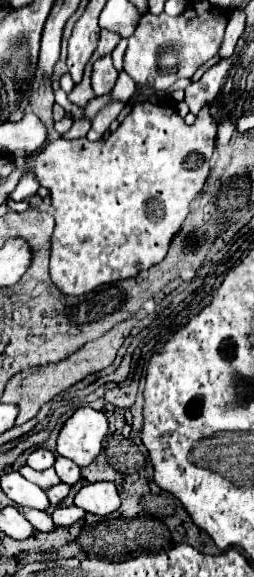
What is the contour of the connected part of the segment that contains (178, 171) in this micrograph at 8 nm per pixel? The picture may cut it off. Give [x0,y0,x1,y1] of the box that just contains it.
[28,90,218,294]

